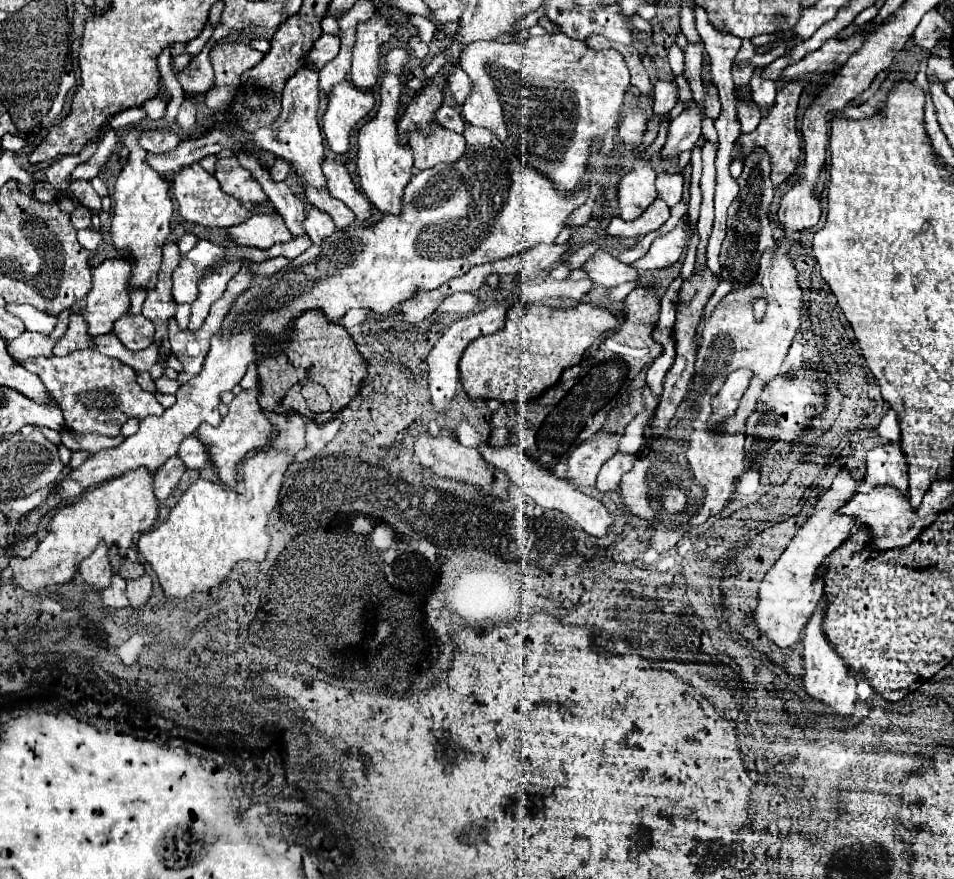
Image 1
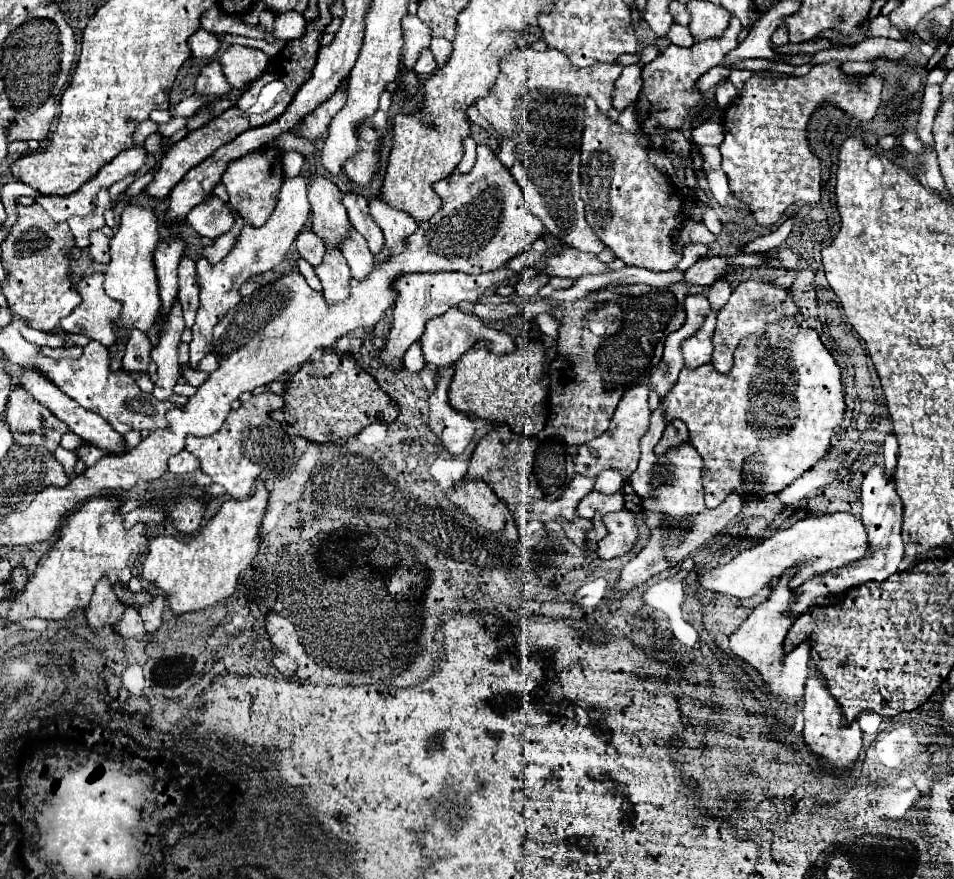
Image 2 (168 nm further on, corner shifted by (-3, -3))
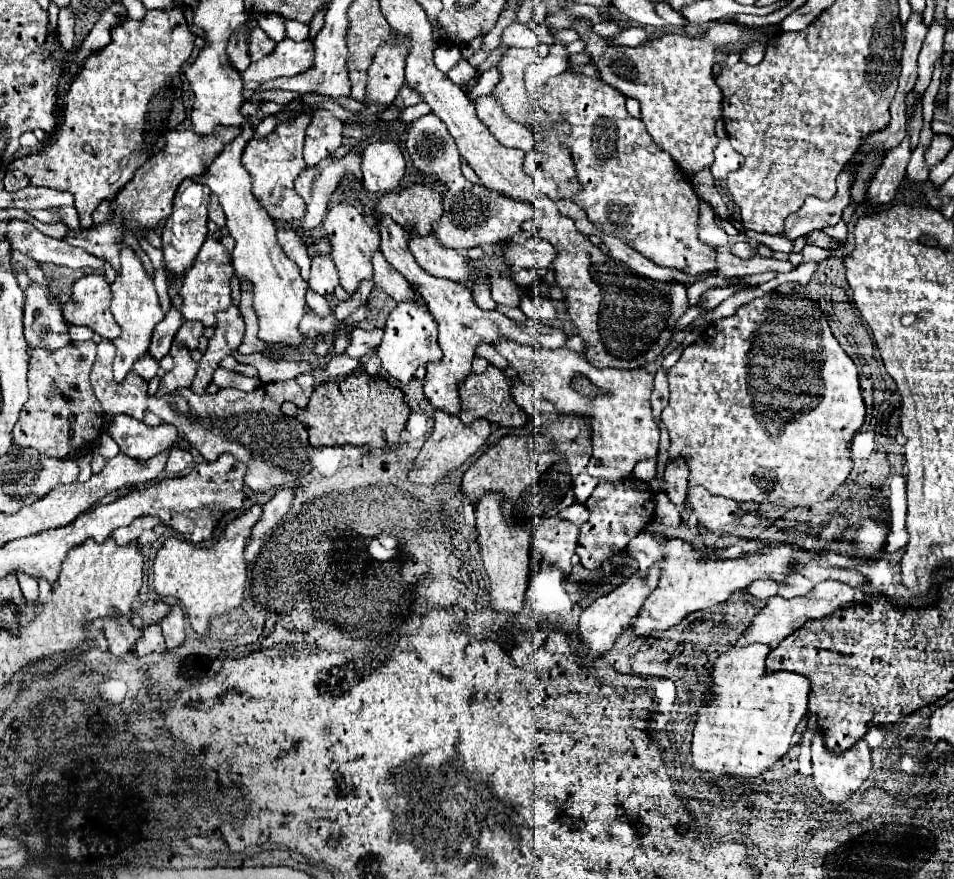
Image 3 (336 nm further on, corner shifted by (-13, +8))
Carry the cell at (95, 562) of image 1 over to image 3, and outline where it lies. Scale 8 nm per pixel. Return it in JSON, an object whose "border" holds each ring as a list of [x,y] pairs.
{"border":[[[114,613],[112,617],[104,619],[104,635],[106,635],[110,651],[116,657],[120,657],[128,651],[134,651],[136,639],[140,637],[140,631],[134,629],[134,625],[128,621],[126,615]]]}

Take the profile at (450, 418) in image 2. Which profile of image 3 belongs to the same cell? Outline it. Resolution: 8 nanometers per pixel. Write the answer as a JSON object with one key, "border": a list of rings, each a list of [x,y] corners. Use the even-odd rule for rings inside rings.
{"border":[[[436,411],[434,413],[434,431],[426,439],[422,451],[414,459],[412,469],[408,471],[410,481],[414,481],[418,485],[434,485],[434,483],[438,483],[446,473],[454,471],[468,457],[472,457],[482,447],[482,443],[486,441],[488,435],[490,435],[490,427],[488,427],[486,419],[476,419],[470,425],[464,425],[458,417],[450,417],[448,413]],[[416,461],[418,461],[418,467],[416,467]]]}

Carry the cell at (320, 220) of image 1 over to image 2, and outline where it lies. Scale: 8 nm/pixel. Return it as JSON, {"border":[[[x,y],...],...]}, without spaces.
{"border":[[[326,250],[324,264],[320,268],[314,268],[322,286],[324,286],[324,298],[328,304],[338,304],[350,296],[350,268],[344,260],[344,256],[332,256],[332,252]]]}

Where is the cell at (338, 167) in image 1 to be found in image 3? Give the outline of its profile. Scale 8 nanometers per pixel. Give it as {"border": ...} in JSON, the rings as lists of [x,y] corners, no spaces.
{"border":[[[372,213],[372,217],[376,219],[376,229],[380,233],[380,251],[384,253],[384,257],[388,259],[388,263],[400,271],[408,281],[412,281],[424,301],[430,305],[430,311],[434,313],[436,321],[438,321],[438,343],[440,349],[444,353],[440,363],[430,363],[426,365],[426,383],[424,383],[424,395],[426,399],[436,407],[442,409],[446,413],[458,415],[460,411],[460,399],[458,399],[458,381],[462,381],[462,377],[466,377],[470,373],[472,367],[472,359],[476,357],[476,347],[482,343],[492,343],[496,345],[498,341],[502,341],[502,337],[506,337],[506,341],[514,341],[514,343],[522,343],[522,345],[532,345],[538,349],[556,349],[562,347],[566,341],[566,333],[562,329],[552,329],[544,323],[536,323],[534,319],[526,319],[524,323],[512,321],[506,315],[502,315],[500,311],[482,311],[474,299],[472,293],[466,285],[458,285],[454,281],[446,281],[446,279],[438,279],[438,277],[430,277],[428,273],[424,273],[424,269],[414,261],[412,253],[406,247],[406,235],[404,229],[398,227],[396,221],[390,221],[390,217],[378,217],[376,213]]]}

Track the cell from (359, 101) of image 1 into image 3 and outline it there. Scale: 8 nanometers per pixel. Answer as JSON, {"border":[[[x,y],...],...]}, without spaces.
{"border":[[[382,139],[380,143],[370,143],[362,157],[362,183],[368,191],[400,191],[400,181],[404,177],[404,155],[396,139]]]}

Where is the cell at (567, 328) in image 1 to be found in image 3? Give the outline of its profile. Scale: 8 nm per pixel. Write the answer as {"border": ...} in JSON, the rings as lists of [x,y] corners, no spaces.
{"border":[[[488,365],[484,373],[476,375],[476,373],[470,373],[462,379],[462,383],[458,383],[458,393],[460,393],[460,421],[462,423],[472,423],[476,417],[484,417],[488,421],[494,421],[502,427],[524,427],[526,421],[528,421],[528,413],[516,405],[512,393],[510,393],[510,387],[514,387],[514,381],[512,377],[504,375],[502,369],[494,367],[494,365]]]}

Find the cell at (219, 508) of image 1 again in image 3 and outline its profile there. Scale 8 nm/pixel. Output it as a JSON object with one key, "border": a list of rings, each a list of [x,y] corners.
{"border":[[[254,503],[248,511],[232,519],[222,529],[222,537],[218,537],[212,547],[198,547],[176,537],[168,537],[168,543],[164,543],[162,549],[156,553],[152,565],[154,589],[158,591],[160,597],[172,595],[182,601],[188,621],[196,633],[204,633],[212,617],[222,615],[242,603],[244,581],[246,581],[244,549],[248,545],[252,527],[260,519],[260,515],[262,515],[262,505]]]}

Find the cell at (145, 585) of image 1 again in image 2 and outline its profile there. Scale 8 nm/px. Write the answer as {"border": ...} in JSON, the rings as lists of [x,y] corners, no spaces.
{"border":[[[158,596],[152,600],[152,604],[146,604],[144,608],[140,608],[140,616],[144,620],[144,628],[148,630],[148,634],[156,634],[162,626],[162,610],[164,610],[164,598]]]}

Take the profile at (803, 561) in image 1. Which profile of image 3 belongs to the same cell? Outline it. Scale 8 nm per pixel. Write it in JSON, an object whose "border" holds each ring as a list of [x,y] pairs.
{"border":[[[730,645],[712,669],[712,699],[698,711],[692,737],[692,763],[700,771],[734,775],[742,779],[768,771],[794,743],[798,721],[808,711],[810,681],[790,671],[766,673],[770,645]]]}

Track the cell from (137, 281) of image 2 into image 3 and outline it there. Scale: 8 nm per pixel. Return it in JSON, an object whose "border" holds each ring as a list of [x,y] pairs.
{"border":[[[122,247],[120,261],[122,261],[120,273],[116,275],[116,281],[112,283],[112,291],[114,291],[112,315],[122,329],[122,335],[118,339],[114,339],[114,345],[116,345],[114,379],[116,381],[122,381],[128,375],[128,371],[132,369],[132,363],[148,351],[152,331],[164,319],[164,311],[160,307],[160,299],[158,299],[158,293],[156,293],[156,287],[154,287],[154,279],[146,273],[136,251],[132,247]]]}

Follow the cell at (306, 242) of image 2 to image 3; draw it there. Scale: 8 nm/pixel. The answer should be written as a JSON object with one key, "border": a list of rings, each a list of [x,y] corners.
{"border":[[[318,255],[312,259],[312,275],[308,283],[320,295],[334,293],[334,287],[338,285],[338,269],[334,269],[330,255]]]}

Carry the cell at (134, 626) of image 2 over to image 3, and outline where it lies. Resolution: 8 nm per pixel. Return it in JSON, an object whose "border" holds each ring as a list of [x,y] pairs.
{"border":[[[146,625],[146,629],[142,629],[142,635],[138,639],[138,647],[136,647],[138,655],[148,655],[152,651],[158,651],[158,653],[166,651],[160,625]]]}

